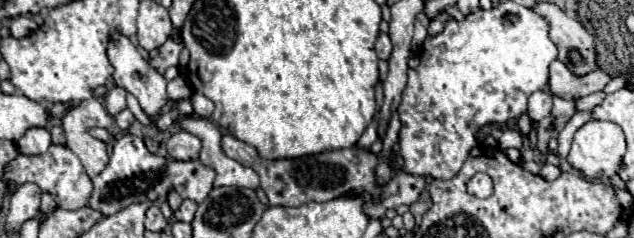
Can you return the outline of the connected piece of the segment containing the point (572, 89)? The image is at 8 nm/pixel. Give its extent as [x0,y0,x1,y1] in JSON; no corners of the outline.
[550,60,612,100]

